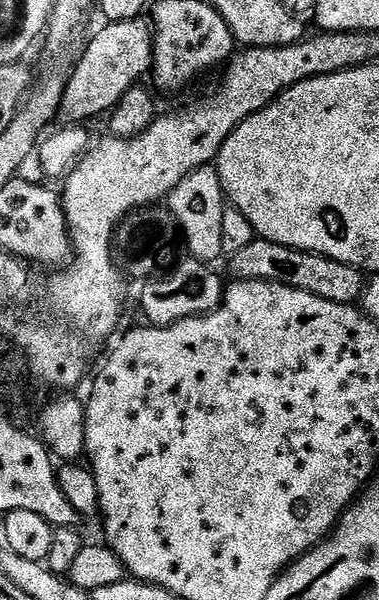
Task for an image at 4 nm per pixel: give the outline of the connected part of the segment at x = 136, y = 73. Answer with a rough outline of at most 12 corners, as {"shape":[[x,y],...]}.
{"shape":[[146,18],[86,40],[58,118],[106,116],[153,66]]}

